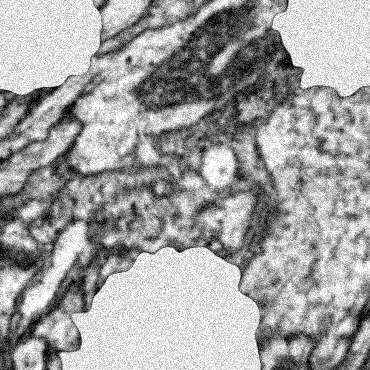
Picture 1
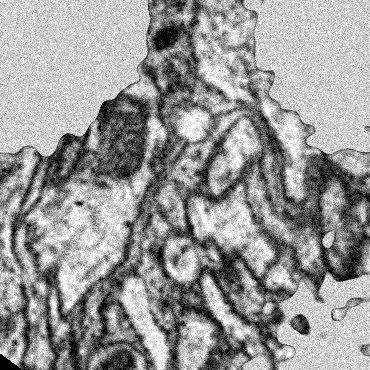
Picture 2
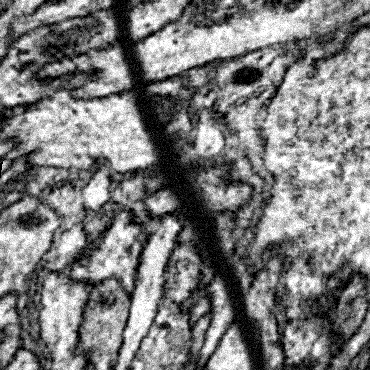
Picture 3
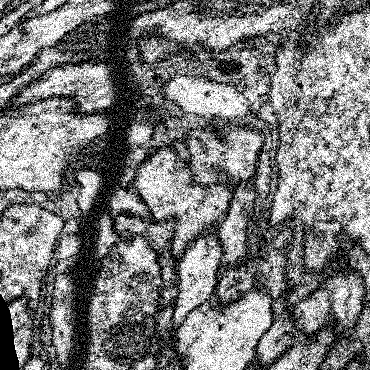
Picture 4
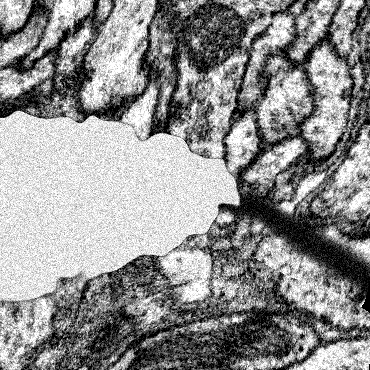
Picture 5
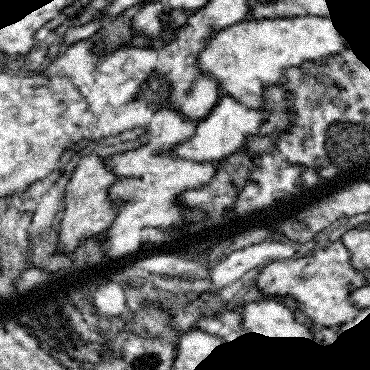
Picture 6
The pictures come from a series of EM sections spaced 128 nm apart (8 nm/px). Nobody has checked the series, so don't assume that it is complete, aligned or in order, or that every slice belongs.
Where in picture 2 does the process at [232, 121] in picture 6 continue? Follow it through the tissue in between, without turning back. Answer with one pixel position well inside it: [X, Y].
[282, 277]

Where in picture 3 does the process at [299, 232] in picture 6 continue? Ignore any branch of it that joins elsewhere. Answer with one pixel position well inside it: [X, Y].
[63, 300]

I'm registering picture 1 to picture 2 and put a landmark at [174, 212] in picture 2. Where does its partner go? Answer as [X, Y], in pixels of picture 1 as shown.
[152, 217]

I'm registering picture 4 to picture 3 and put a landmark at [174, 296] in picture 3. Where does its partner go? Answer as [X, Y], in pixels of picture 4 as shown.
[116, 310]

